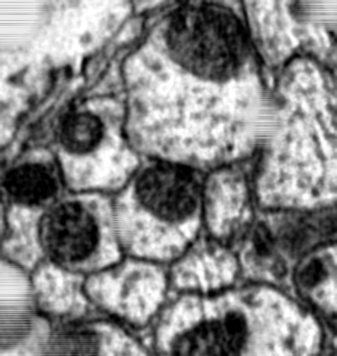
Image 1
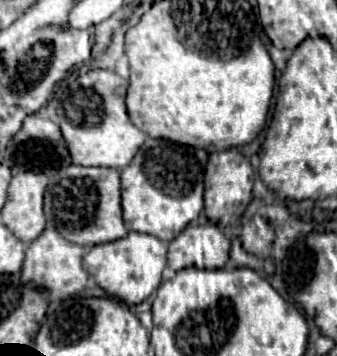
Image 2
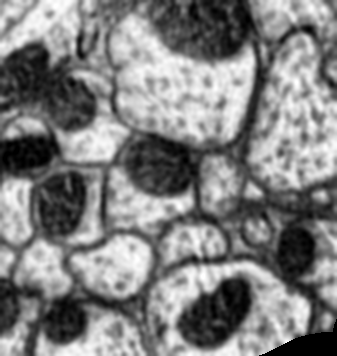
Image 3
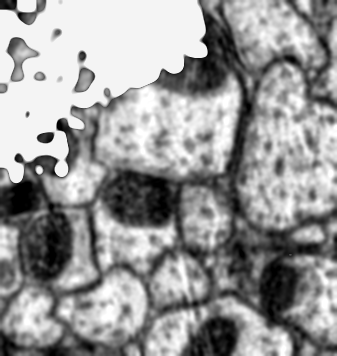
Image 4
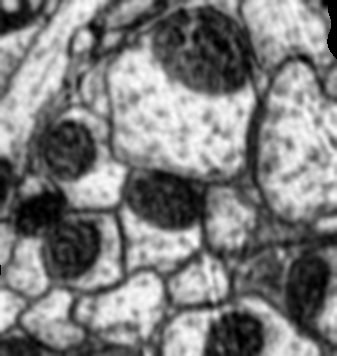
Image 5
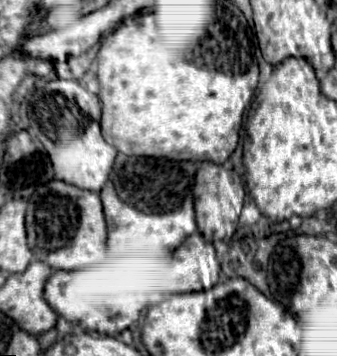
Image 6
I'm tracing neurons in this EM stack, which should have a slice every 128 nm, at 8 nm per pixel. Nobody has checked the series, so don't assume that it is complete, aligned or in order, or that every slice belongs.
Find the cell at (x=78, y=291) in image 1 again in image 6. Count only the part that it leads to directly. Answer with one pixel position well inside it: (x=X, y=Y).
(x=23, y=295)

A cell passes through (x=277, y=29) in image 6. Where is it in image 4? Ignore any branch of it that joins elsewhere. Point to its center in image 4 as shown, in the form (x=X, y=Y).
(x=265, y=30)

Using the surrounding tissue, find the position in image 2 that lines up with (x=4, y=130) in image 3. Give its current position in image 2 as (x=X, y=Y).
(x=12, y=130)

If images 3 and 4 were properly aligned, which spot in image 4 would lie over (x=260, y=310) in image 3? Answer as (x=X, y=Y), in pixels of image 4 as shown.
(x=245, y=348)

